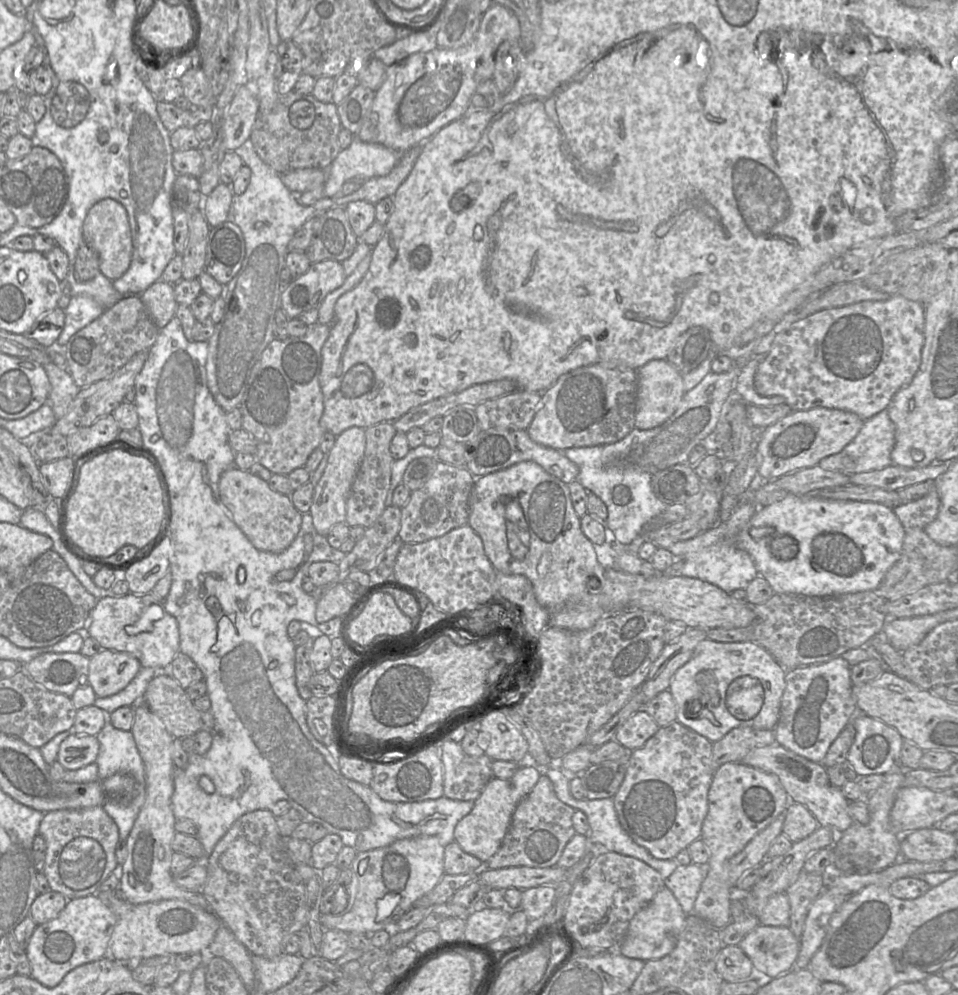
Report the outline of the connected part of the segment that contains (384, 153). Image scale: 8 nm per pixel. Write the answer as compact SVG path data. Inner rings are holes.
M354 135L353 141L325 170L325 197L333 197L353 177L372 178L387 175L405 152L376 143L366 143Z

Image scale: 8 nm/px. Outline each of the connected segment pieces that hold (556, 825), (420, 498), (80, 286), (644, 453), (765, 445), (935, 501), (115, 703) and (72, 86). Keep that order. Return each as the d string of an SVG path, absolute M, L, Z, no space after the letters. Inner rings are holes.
M541 774L533 789L516 806L501 846L484 863L484 867L500 869L518 866L536 868L556 866L566 844L576 834L572 823L575 811L559 800L552 781L545 774Z
M438 461L431 478L421 488L412 491L409 500L401 508L398 538L403 543L422 543L468 524L470 496L475 479L467 468Z
M68 265L68 273L65 279L71 286L72 296L87 295L94 299L105 310L124 298L124 296L113 287L112 281L101 272L91 280L81 281L77 278L76 271L73 272L73 265Z
M736 362L732 369L724 373L710 371L698 385L685 392L676 411L660 426L649 430L635 427L627 436L614 443L562 451L579 468L576 480L607 506L606 523L618 542L629 545L643 532L644 525L651 518L666 509L668 505L659 500L652 490L652 476L673 465L688 464L692 449L715 429L729 395L730 398L736 395L736 379L746 362Z
M828 408L792 411L776 423L760 430L755 444L757 471L765 480L810 468L831 455L839 453L859 433L864 425L857 414Z
M934 486L924 497L903 502L893 509L904 529L918 527L924 529L937 516L940 508L939 494Z
M141 668L132 681L119 693L100 698L97 697L93 706L96 706L108 714L120 707L134 707L142 702L142 697L149 682L160 673L168 673L168 669Z
M61 81L51 103L51 115L56 124L64 128L78 125L90 106L87 89L75 81Z

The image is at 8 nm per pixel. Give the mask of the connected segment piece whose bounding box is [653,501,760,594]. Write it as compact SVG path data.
M740 502L726 521L717 522L709 529L687 540L673 541L669 536L659 536L653 542L657 547L668 549L675 558L681 558L684 566L681 575L711 583L730 594L736 589L746 590L748 584L758 576L750 555L735 546L735 536L760 508L753 502Z

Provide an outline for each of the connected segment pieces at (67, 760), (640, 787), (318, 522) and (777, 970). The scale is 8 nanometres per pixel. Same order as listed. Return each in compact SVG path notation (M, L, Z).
M71 734L61 743L57 761L66 770L78 770L95 763L98 753L96 736Z
M677 721L667 726L660 727L642 747L630 752L630 760L624 780L618 792L613 797L614 806L624 830L638 845L644 847L653 857L657 859L674 859L680 851L686 849L692 842L701 838L702 824L708 813L708 793L715 772L713 768L712 752L713 743L711 741Z
M350 427L336 437L335 444L329 452L326 468L314 487L312 505L309 510L318 534L326 537L335 524L346 522L347 498L364 457L365 448L364 428Z
M759 924L738 946L749 957L756 970L775 978L795 967L800 939L789 927Z

